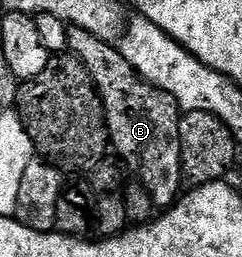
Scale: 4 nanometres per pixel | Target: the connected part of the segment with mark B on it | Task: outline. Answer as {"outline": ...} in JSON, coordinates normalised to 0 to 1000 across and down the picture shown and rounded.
{"outline":[[[289,105],[281,191],[364,268],[405,346],[467,591],[558,665],[649,809],[723,798],[760,728],[740,525],[752,428],[727,385],[587,307],[492,187],[360,117]]]}

